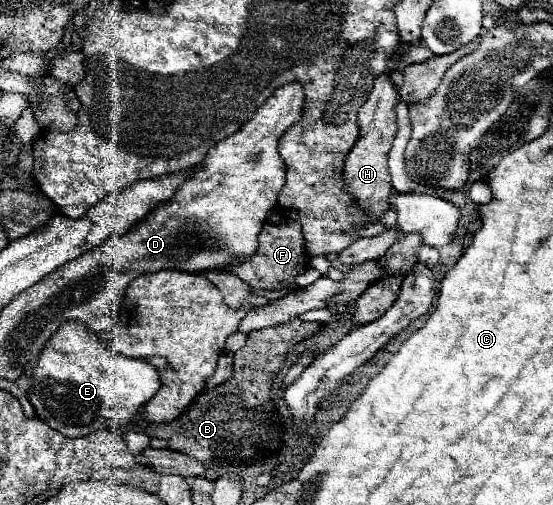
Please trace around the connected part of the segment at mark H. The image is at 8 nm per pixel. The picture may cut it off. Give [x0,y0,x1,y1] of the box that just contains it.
[344,73,400,217]

